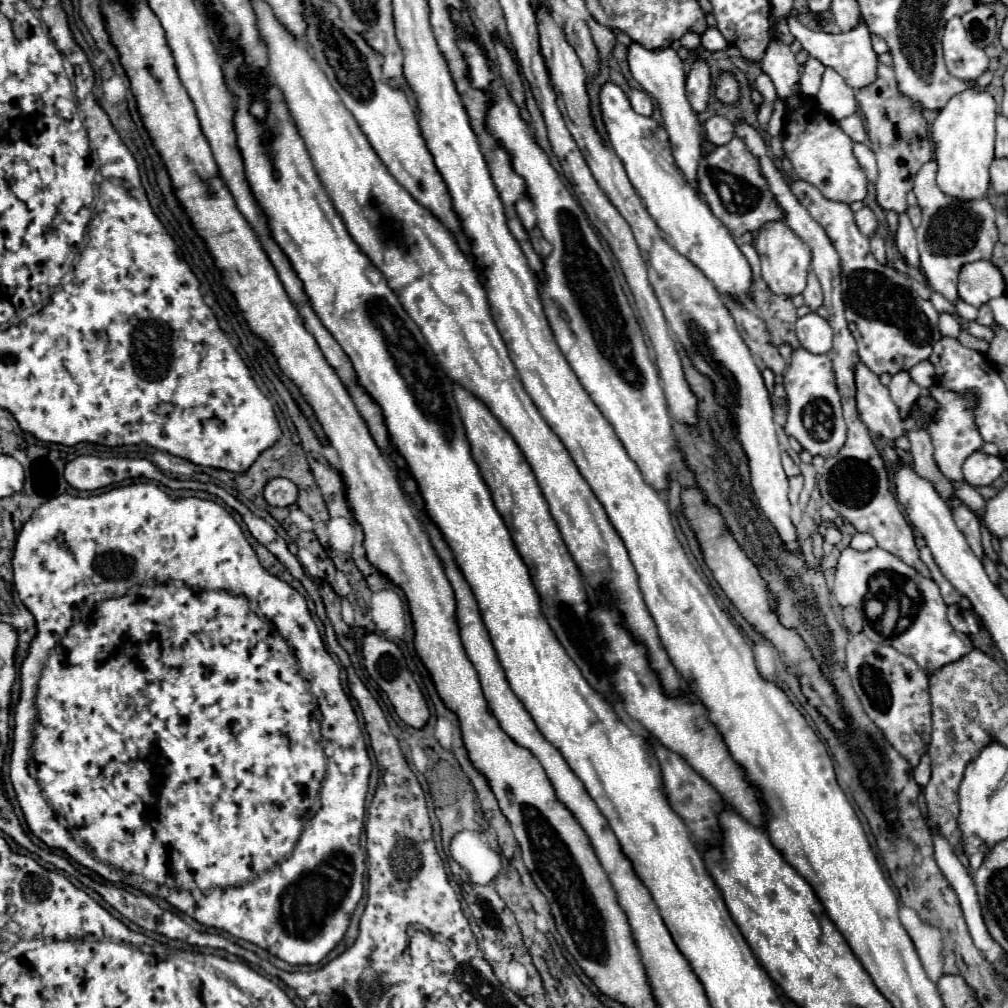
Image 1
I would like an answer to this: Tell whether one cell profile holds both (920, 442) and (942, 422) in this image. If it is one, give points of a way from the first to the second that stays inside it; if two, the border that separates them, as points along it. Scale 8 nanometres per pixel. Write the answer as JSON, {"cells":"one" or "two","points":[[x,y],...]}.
{"cells":"two","points":[[925,426],[932,440],[935,462],[937,463],[939,470],[943,473],[943,476],[946,476],[949,480],[952,481]]}

